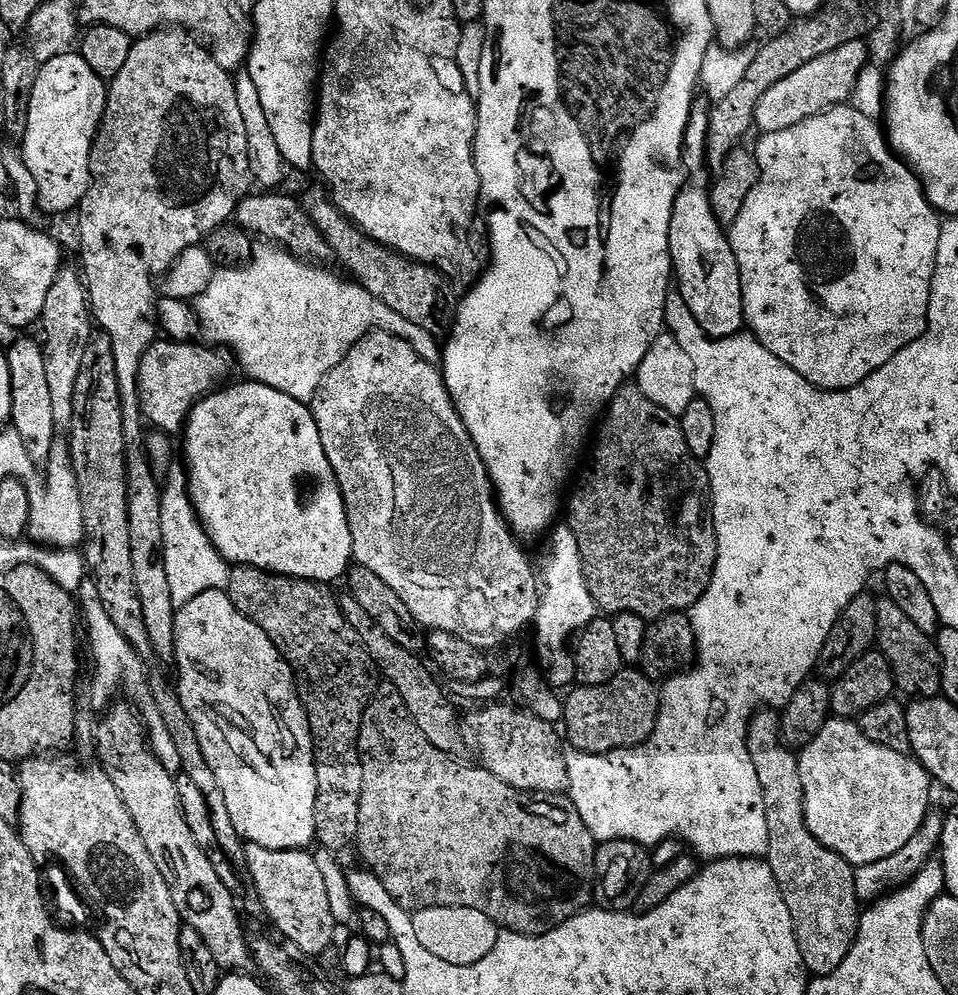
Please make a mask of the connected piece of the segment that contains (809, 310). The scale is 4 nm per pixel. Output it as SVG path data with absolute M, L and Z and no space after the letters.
M854 106L831 108L821 116L806 118L790 130L766 132L754 147L754 155L760 167L760 181L750 198L738 214L738 222L730 226L730 239L734 258L738 258L738 270L742 278L742 302L744 303L744 322L747 331L759 340L770 354L782 358L786 366L798 370L806 382L825 392L841 392L858 386L874 370L886 366L898 350L910 346L928 328L928 307L930 290L936 269L938 238L940 237L941 213L937 212L924 193L924 186L919 176L892 151L881 125L866 118Z

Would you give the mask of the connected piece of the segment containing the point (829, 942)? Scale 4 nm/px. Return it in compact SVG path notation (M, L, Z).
M762 708L752 715L748 721L748 749L754 762L754 770L758 770L758 786L762 786L762 802L766 802L766 830L768 831L768 855L766 857L770 870L774 870L774 878L778 882L778 890L782 890L782 898L786 902L786 910L790 910L790 918L794 922L798 950L802 954L802 962L813 977L828 976L850 954L850 946L856 940L856 931L860 925L862 902L854 890L854 874L856 868L846 862L834 850L822 846L814 834L806 826L804 818L804 791L800 778L800 761L797 753L784 743L780 734L781 713L775 708Z

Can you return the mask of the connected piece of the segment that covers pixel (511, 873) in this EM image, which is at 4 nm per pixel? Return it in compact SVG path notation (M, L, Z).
M381 683L377 687L376 695L368 703L368 709L364 711L362 726L360 727L362 794L360 795L360 809L358 810L358 834L356 835L356 843L354 845L355 851L360 851L360 856L364 859L362 861L363 867L380 879L382 886L386 886L386 891L390 893L390 898L394 898L394 902L398 902L403 908L407 908L413 914L422 910L430 910L431 908L469 908L470 910L482 910L482 914L486 914L486 918L493 920L496 923L496 927L503 931L517 932L523 936L541 936L546 934L550 930L557 928L558 925L566 923L570 918L574 918L579 912L585 911L593 903L596 886L596 850L598 842L594 838L594 834L590 834L590 830L586 830L586 822L582 822L582 814L578 814L574 802L567 795L544 796L541 792L519 792L514 786L502 782L502 778L494 778L494 774L490 774L490 770L486 770L483 766L477 766L475 763L473 764L463 764L460 758L457 758L453 753L438 750L438 746L434 746L434 742L430 742L430 738L426 738L426 734L422 734L422 730L418 730L410 710L406 710L406 702L402 702L402 694L398 694L398 690L393 684Z

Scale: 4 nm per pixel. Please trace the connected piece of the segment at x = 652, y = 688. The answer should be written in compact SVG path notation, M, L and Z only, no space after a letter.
M622 670L613 680L602 686L590 686L589 688L576 686L568 694L568 700L566 696L562 704L562 728L566 733L567 743L577 752L589 752L595 756L623 748L637 748L639 744L646 743L650 734L654 734L654 726L662 710L657 681L639 670Z

